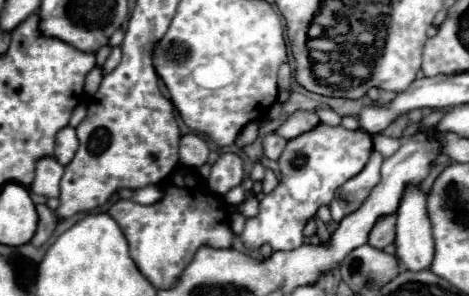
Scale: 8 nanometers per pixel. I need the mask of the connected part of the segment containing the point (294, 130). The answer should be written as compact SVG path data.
M297 110L297 112L293 112L293 114L275 130L275 134L283 136L285 140L291 140L291 138L295 138L295 136L299 136L299 134L315 128L317 124L319 124L319 118L317 118L315 112Z

